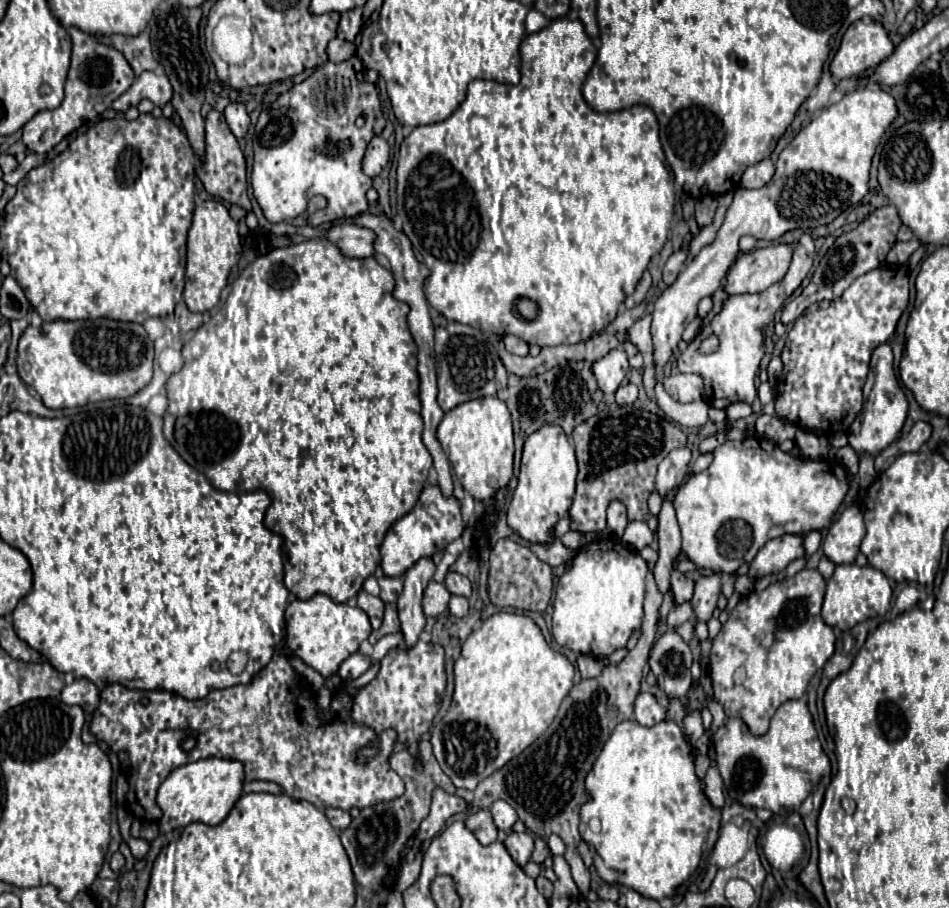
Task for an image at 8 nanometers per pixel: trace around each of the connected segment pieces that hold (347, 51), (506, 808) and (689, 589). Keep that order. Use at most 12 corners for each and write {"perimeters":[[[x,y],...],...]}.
{"perimeters":[[[332,38],[326,50],[330,62],[348,60],[356,46]],[[504,800],[490,806],[494,824],[510,832],[518,820],[516,810]],[[678,568],[670,574],[670,592],[676,604],[688,602],[694,582]]]}

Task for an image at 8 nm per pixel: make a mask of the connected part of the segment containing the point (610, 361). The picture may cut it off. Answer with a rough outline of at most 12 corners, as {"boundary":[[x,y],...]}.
{"boundary":[[616,348],[592,364],[602,392],[616,392],[628,368],[626,352]]}

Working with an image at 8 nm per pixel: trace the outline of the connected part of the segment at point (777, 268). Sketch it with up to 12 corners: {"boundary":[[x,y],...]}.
{"boundary":[[794,244],[738,256],[728,294],[756,294],[788,272]]}

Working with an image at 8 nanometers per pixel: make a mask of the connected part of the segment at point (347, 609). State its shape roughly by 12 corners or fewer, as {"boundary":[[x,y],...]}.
{"boundary":[[292,600],[286,646],[324,678],[372,632],[358,606]]}

